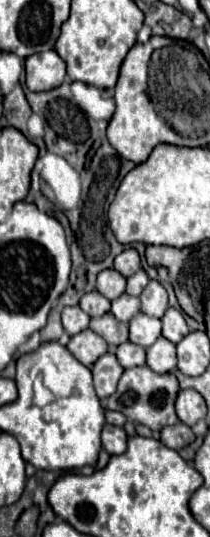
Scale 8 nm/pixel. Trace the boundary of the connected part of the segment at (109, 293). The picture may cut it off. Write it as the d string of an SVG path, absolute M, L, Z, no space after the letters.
M105 269L97 275L95 289L107 299L117 299L121 293L125 293L125 277L115 269Z

